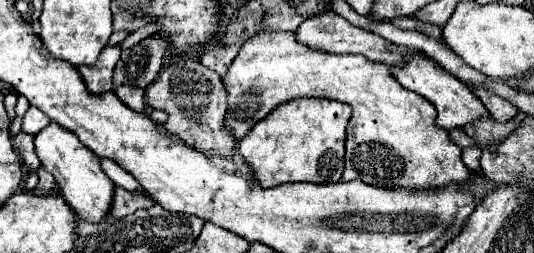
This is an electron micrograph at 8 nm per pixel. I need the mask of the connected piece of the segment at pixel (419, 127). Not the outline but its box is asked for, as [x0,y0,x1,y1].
[223,30,471,190]

